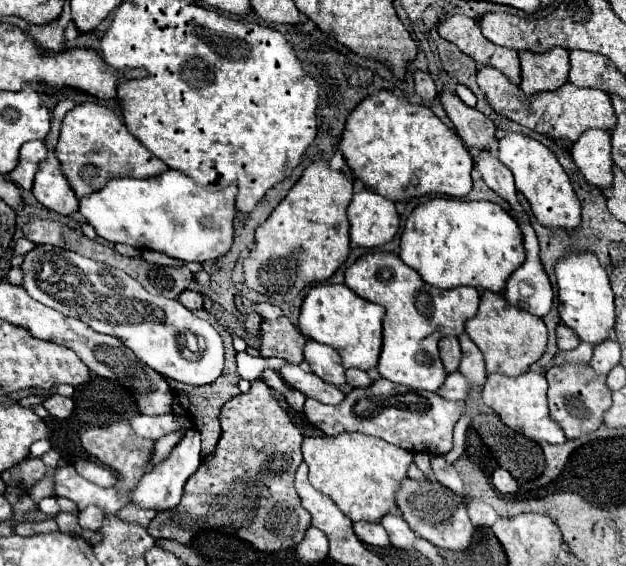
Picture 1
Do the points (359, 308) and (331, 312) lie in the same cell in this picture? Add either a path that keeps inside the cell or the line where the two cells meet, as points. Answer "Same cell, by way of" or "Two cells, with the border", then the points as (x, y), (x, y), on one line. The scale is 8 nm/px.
Same cell, by way of (358, 315), (339, 318)

